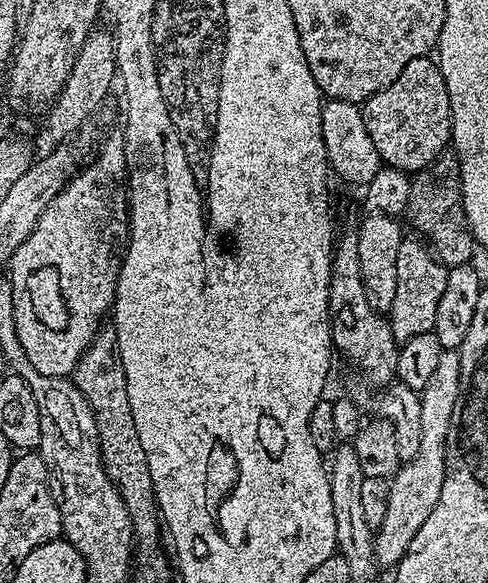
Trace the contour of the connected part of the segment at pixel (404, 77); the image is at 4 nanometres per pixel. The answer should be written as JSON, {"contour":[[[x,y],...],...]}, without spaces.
{"contour":[[[424,57],[409,61],[409,65],[401,69],[401,77],[397,77],[393,85],[381,89],[381,93],[373,93],[373,97],[369,97],[366,103],[362,104],[362,109],[365,129],[369,129],[369,138],[373,140],[373,145],[377,145],[377,153],[386,166],[408,173],[418,173],[448,150],[451,143],[451,106],[449,93],[445,89],[445,77],[441,77],[441,69],[434,58]]]}

